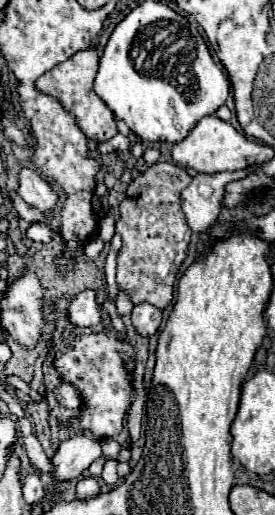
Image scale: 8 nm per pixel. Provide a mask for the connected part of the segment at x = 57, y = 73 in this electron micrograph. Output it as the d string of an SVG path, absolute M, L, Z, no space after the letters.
M88 47L84 51L78 51L76 55L72 55L70 59L66 59L64 63L58 63L56 67L52 67L50 71L46 71L44 75L38 77L36 81L36 87L42 91L42 93L48 93L56 99L60 99L60 103L64 105L66 111L70 111L80 129L84 131L84 135L96 143L100 141L106 141L110 137L114 137L118 133L116 129L116 119L114 119L114 113L110 111L110 107L94 93L94 77L96 77L96 71L98 71L98 49L96 47Z

